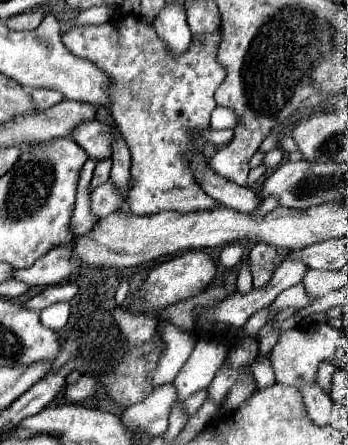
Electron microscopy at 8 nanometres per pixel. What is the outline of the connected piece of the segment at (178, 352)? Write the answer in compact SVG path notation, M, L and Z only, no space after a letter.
M159 320L159 334L163 336L167 348L165 354L161 356L157 368L151 372L151 382L155 386L161 384L171 384L175 380L175 376L179 374L181 366L187 362L193 346L195 346L195 338L183 330L179 330L177 326L173 326L169 320Z

